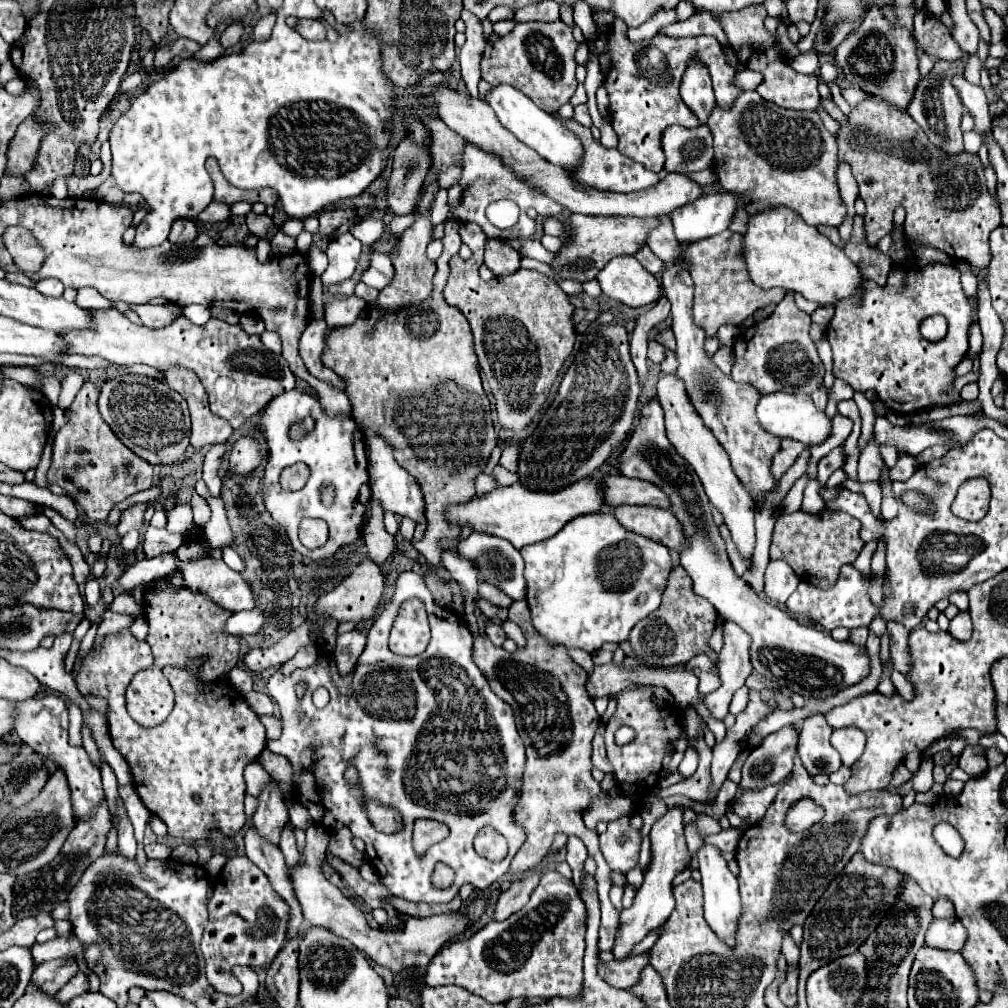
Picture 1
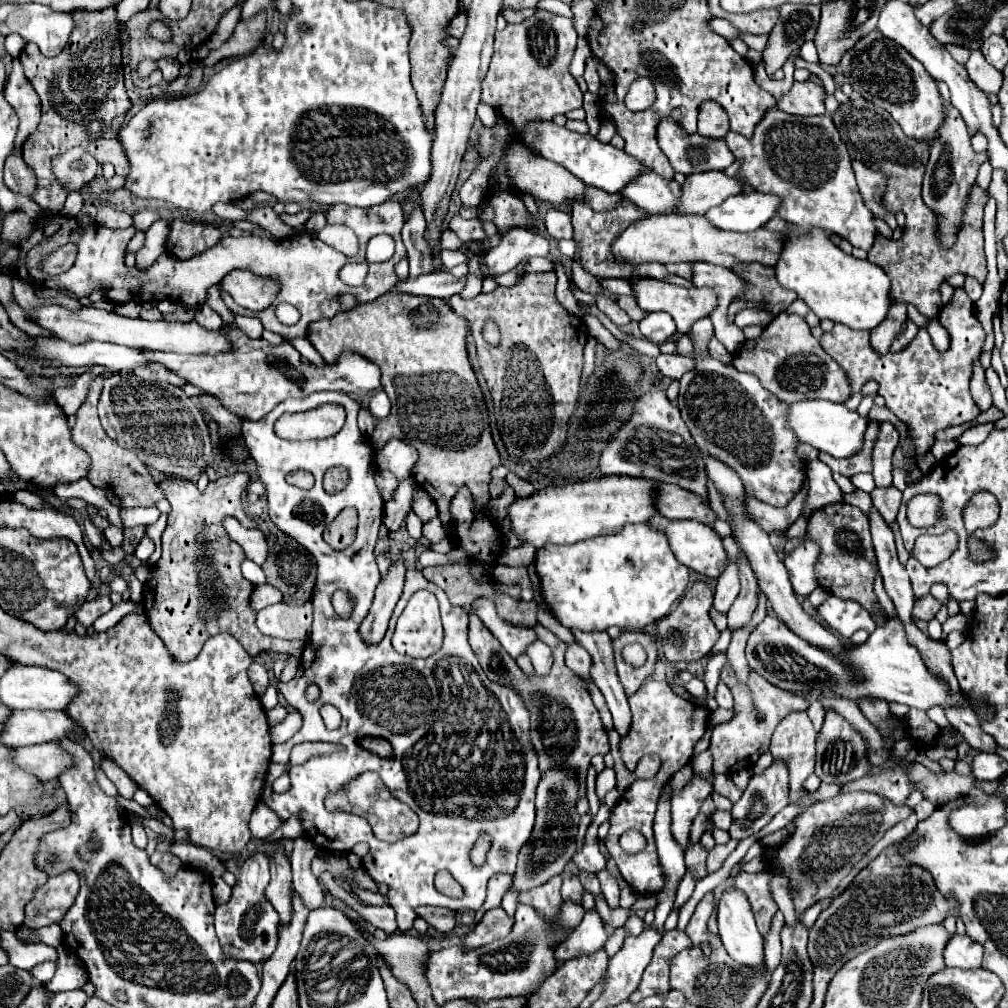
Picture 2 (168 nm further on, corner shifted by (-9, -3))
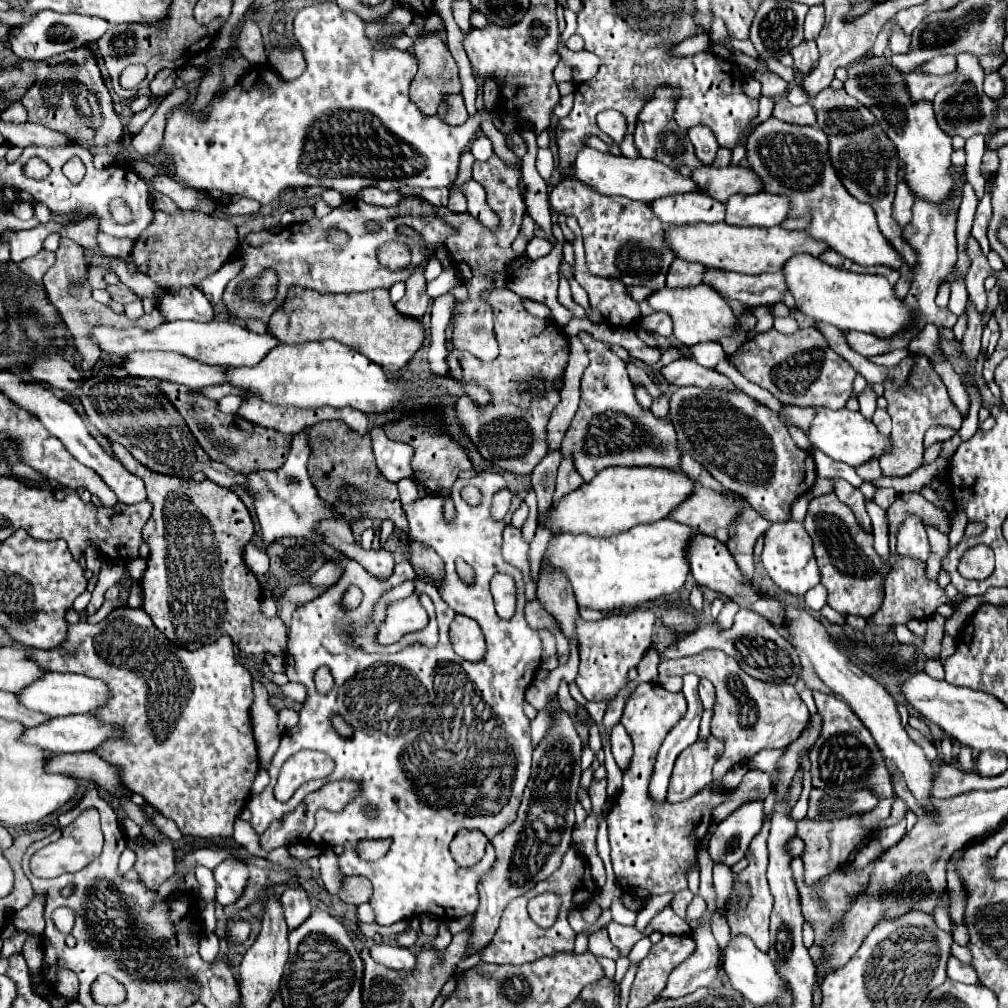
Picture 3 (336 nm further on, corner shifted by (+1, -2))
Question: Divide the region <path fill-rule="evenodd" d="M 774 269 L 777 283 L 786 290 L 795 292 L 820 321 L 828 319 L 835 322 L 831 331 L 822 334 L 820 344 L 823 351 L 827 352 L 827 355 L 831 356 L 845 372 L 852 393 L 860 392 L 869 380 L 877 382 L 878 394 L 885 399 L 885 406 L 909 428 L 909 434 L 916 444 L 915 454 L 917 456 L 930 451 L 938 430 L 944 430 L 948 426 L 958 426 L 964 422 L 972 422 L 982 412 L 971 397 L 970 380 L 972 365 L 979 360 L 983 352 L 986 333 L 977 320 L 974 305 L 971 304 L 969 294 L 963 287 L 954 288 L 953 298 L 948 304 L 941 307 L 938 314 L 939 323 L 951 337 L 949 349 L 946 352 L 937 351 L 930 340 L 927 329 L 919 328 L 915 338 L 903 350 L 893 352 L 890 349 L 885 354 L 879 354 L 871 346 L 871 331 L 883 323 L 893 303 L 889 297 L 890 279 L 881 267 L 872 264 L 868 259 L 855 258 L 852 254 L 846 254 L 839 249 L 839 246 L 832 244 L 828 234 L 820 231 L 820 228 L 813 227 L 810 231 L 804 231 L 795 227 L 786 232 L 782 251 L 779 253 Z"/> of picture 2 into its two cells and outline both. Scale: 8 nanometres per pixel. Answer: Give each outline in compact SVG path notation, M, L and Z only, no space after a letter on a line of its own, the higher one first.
M795 227L787 231L774 269L777 283L795 292L820 321L828 319L855 330L873 330L886 319L893 303L885 271L868 259L846 254L820 228L804 231Z
M954 288L952 297L938 314L939 323L951 337L946 352L937 351L925 328L919 328L915 338L903 350L893 352L890 349L885 354L879 354L871 346L872 330L855 330L840 323L822 334L820 340L823 351L845 372L852 393L860 392L869 380L877 382L878 394L885 399L885 406L909 428L917 456L930 451L938 430L972 422L982 412L971 397L970 380L972 365L983 352L986 333L965 289Z

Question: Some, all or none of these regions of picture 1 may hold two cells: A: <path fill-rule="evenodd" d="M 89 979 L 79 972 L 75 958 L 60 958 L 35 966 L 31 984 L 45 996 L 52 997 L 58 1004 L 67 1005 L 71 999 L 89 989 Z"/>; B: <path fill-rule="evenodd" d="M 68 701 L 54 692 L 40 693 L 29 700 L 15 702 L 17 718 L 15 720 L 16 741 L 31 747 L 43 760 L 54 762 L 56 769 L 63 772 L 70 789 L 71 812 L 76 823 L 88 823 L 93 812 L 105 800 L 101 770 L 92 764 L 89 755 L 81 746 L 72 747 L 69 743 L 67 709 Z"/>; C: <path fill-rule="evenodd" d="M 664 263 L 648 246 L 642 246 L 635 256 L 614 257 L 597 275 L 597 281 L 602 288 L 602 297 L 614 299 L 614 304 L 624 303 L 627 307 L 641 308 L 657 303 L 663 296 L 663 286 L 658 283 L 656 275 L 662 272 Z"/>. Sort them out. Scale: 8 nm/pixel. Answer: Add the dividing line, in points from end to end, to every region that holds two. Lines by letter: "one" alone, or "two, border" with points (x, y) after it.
A: two, border (79, 972), (65, 984), (52, 995)
B: one
C: two, border (635, 256), (650, 273), (655, 275)

